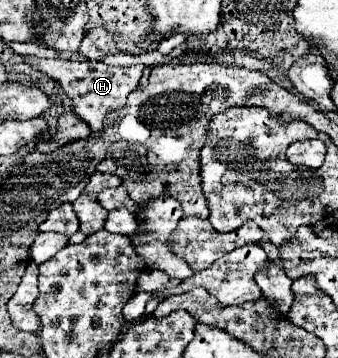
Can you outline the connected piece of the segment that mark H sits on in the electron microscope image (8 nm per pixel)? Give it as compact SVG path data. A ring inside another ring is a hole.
M24 56L24 62L62 86L66 96L74 102L74 112L90 124L92 132L102 130L102 120L108 112L126 106L126 98L138 86L144 70L142 64L122 68L122 66L110 66L104 62L90 62L90 60L64 60L64 58L46 60L36 56Z

